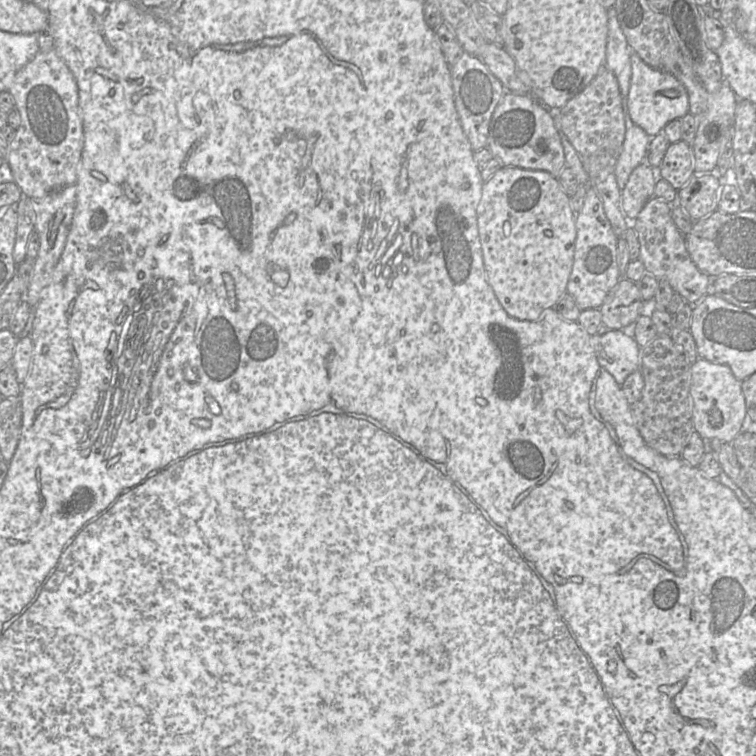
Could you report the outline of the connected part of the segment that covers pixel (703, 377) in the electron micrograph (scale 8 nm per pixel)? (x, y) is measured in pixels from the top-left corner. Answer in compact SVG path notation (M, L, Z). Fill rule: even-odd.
M698 358L691 365L690 397L694 431L705 441L719 439L731 443L742 431L747 415L741 381L725 364L715 364Z

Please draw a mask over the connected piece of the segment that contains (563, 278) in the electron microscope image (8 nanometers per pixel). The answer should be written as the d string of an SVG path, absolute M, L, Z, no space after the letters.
M502 167L483 183L481 199L477 206L477 225L485 275L495 297L506 313L515 319L530 321L540 318L546 310L553 310L557 301L567 292L566 286L573 265L576 240L575 213L570 207L570 197L563 191L558 179L546 171Z

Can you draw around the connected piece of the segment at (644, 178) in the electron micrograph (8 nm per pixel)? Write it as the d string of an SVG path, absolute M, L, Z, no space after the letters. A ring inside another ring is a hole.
M641 163L630 174L621 190L621 208L629 220L635 220L646 202L654 197L655 184L659 181L656 169Z

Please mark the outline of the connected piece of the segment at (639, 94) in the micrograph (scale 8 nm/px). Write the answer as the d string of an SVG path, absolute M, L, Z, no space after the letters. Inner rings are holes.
M634 52L631 54L631 70L628 112L632 121L650 137L661 133L669 122L680 120L689 113L687 91L672 74L650 67Z

